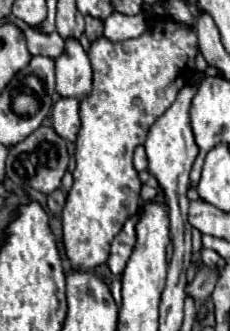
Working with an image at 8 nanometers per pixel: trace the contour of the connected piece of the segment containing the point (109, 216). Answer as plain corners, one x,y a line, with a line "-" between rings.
159,17
159,19
151,19
149,21
149,29
137,37
137,39
127,39
127,41
121,41
121,43
111,43
107,41
105,37
99,37
97,41
91,43
91,49
89,49
89,59
91,59
91,67
93,67
93,91
89,97
83,97
81,99
81,105
79,105
79,115
81,115
81,131
79,131
79,137
75,141
75,171
73,171
73,187
71,191
67,193
67,201
65,201
65,207
63,207
63,215
61,215
61,221
63,221
63,247
65,247
65,255
67,255
67,261
69,261
69,267
71,271
91,271
99,265
103,265
109,257
109,245
113,241
113,237
121,231
125,219
129,219
131,215
131,207
135,205
135,211
137,211
137,201
139,199
139,189
141,189
141,181
137,177
137,171
133,167
133,151
137,145
143,145
145,143
145,135
149,133
149,127
157,121
157,117
161,117
173,103
173,99
177,97
177,91
189,81
189,77
195,75
195,55
197,55
197,33
195,31
185,31
185,27
177,27
177,23
173,23
171,17

